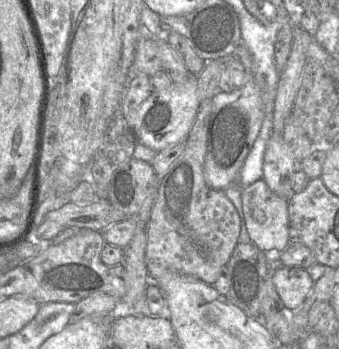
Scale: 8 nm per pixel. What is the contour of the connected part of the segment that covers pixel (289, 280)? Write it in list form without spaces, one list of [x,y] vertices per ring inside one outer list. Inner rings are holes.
[[[278,266],[272,281],[283,306],[291,311],[303,304],[314,285],[307,270],[301,267]]]

